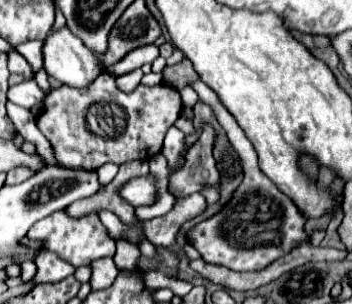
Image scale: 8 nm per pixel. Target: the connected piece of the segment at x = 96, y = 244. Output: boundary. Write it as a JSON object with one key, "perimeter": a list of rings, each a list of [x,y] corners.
{"perimeter":[[[58,211],[56,215],[50,215],[34,223],[32,229],[28,231],[28,237],[44,241],[46,249],[56,251],[62,259],[66,259],[68,263],[74,263],[74,267],[90,265],[90,261],[100,259],[100,257],[112,257],[116,251],[116,243],[106,235],[106,229],[100,223],[98,215],[86,215],[80,219],[72,219],[64,211]]]}

